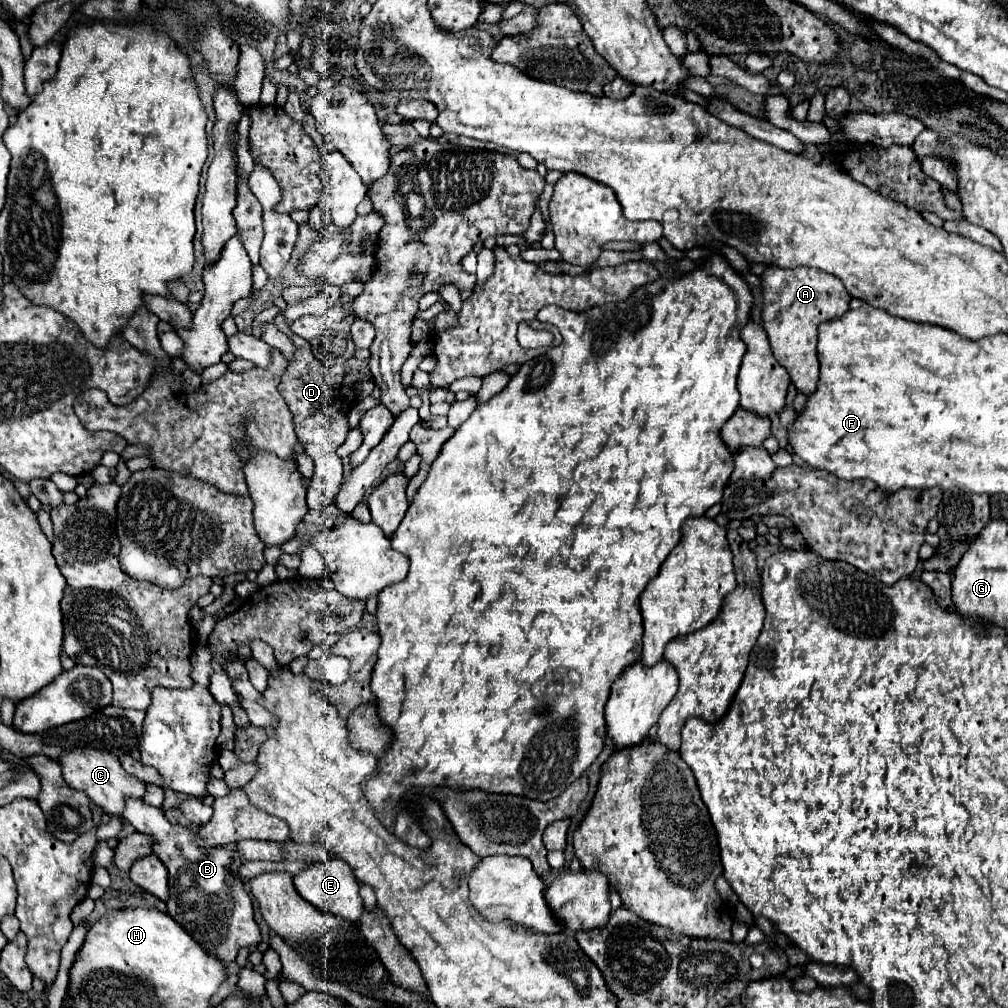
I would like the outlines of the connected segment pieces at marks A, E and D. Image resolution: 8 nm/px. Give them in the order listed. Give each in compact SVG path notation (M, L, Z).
M767 264L759 278L763 290L761 320L769 336L773 356L789 372L793 384L809 396L815 392L819 380L817 326L831 318L843 316L849 310L851 296L835 276L809 266L783 270L777 264Z
M329 858L323 862L309 864L297 876L293 876L293 884L295 884L297 892L305 900L309 900L309 904L313 904L333 916L341 916L343 920L355 922L363 914L363 900L359 896L359 882L355 880L351 868L347 868L347 862L343 862L339 858Z
M291 336L295 352L293 360L289 362L281 384L279 384L279 394L287 402L291 414L293 414L293 424L295 424L295 434L299 442L305 448L305 454L313 460L315 464L315 476L311 478L307 486L307 504L313 510L323 510L325 504L329 504L335 498L335 492L339 490L339 484L343 482L343 462L337 456L337 448L345 442L347 432L349 432L349 408L357 400L355 394L355 384L363 380L373 380L369 372L367 362L351 360L345 364L333 364L327 366L319 362L313 352L311 344L303 340L301 336Z

